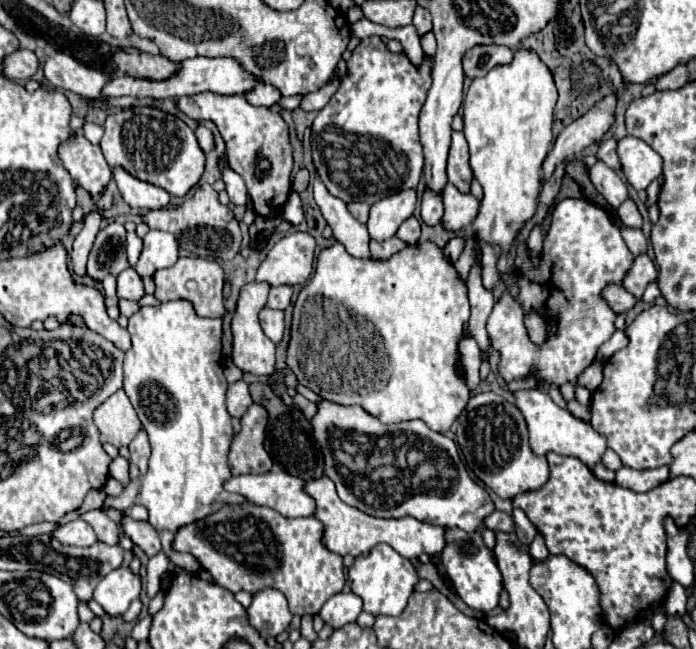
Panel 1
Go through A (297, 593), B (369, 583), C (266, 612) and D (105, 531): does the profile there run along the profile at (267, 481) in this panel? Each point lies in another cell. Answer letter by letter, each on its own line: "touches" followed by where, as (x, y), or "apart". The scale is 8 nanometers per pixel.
A: touches (278, 512)
B: apart
C: apart
D: apart

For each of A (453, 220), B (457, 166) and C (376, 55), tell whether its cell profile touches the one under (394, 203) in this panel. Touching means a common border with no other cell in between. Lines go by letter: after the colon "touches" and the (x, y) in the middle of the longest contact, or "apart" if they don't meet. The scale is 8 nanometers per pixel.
A: apart
B: apart
C: touches (392, 194)

